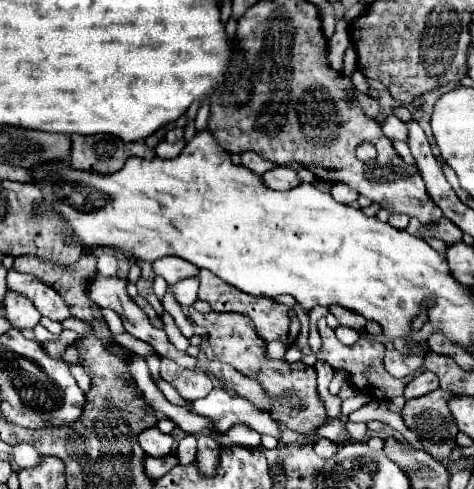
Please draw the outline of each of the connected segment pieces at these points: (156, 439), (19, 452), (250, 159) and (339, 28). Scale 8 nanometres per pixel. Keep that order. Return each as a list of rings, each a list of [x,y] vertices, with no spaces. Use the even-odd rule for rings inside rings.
[[[158,428],[142,430],[140,436],[138,436],[138,440],[140,440],[142,450],[144,450],[148,456],[154,456],[154,458],[168,456],[170,450],[172,450],[172,436],[160,432]]]
[[[16,444],[14,446],[14,462],[18,468],[32,468],[36,462],[40,462],[42,454],[30,446],[30,444]]]
[[[244,152],[244,154],[242,154],[242,166],[248,168],[250,172],[254,172],[254,174],[264,174],[266,170],[274,168],[276,164],[260,158],[256,152]]]
[[[338,20],[338,24],[336,24],[336,32],[334,32],[334,36],[330,38],[330,42],[328,42],[328,60],[330,60],[330,66],[334,68],[334,70],[342,70],[342,62],[344,62],[344,52],[346,52],[346,48],[352,44],[352,40],[350,40],[350,34],[348,34],[348,22],[344,22],[344,20]]]

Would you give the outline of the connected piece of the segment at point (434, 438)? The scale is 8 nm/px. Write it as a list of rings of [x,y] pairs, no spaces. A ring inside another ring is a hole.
[[[438,388],[430,394],[408,400],[402,410],[406,426],[422,438],[422,444],[427,452],[437,460],[448,457],[444,455],[449,451],[449,447],[451,450],[457,445],[454,440],[458,434],[456,420],[448,410],[448,398],[452,396],[454,394],[448,394],[446,390]],[[444,440],[450,440],[446,448],[444,446],[438,448],[437,444],[434,444]]]

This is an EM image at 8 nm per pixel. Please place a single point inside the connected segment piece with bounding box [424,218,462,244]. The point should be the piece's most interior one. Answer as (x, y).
(444, 229)

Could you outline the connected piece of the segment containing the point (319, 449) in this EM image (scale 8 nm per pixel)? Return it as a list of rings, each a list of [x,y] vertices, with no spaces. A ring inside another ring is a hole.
[[[316,440],[314,450],[316,450],[316,454],[320,458],[330,458],[336,452],[336,442],[332,442],[332,440]]]

